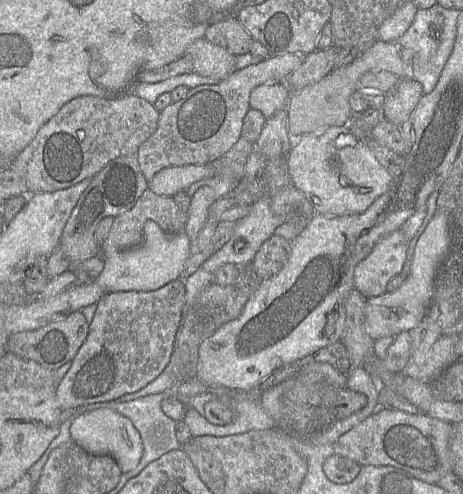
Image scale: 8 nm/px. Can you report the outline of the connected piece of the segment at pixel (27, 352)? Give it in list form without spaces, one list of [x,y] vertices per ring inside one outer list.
[[[75,311],[36,330],[22,331],[10,335],[5,351],[33,360],[45,368],[56,370],[63,364],[73,360],[87,338],[88,332],[89,324],[84,314],[82,311]]]

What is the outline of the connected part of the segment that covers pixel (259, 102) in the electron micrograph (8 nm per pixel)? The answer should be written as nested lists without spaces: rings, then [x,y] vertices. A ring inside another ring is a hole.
[[[284,83],[263,84],[251,91],[250,108],[259,110],[266,118],[285,108],[288,109],[288,100],[291,92]]]

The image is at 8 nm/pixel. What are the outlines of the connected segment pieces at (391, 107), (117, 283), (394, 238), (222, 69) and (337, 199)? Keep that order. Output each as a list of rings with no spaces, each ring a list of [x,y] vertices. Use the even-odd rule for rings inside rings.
[[[410,77],[400,78],[399,82],[385,93],[383,105],[385,120],[399,127],[410,119],[423,95],[420,83]]]
[[[147,221],[143,229],[143,242],[105,260],[104,269],[93,280],[106,293],[121,291],[153,291],[180,279],[189,256],[190,239],[185,231],[177,234],[164,232],[160,226]]]
[[[403,229],[383,237],[354,270],[354,289],[367,298],[386,292],[387,283],[399,275],[406,261],[409,240]]]
[[[206,38],[196,40],[184,56],[192,59],[193,73],[200,76],[223,80],[236,71],[236,56]]]
[[[347,124],[341,127],[330,127],[322,132],[302,135],[293,140],[288,154],[287,172],[292,184],[306,197],[316,214],[351,216],[365,211],[376,198],[387,193],[395,178],[375,158],[365,144],[365,138],[356,135]]]

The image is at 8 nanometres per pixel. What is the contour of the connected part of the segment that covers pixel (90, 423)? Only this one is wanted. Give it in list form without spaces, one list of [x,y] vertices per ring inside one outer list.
[[[100,408],[80,414],[73,419],[70,434],[71,439],[88,453],[112,456],[123,473],[133,470],[143,455],[140,433],[131,420],[110,408]]]

